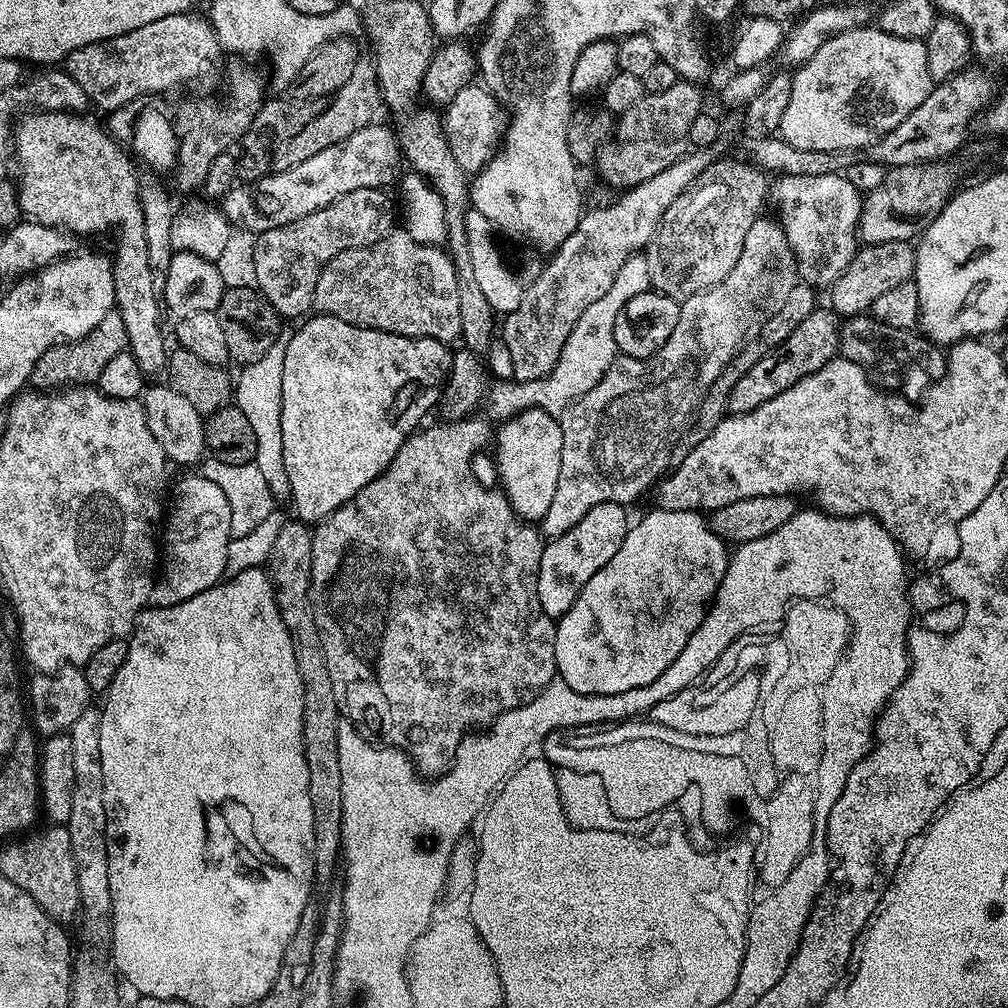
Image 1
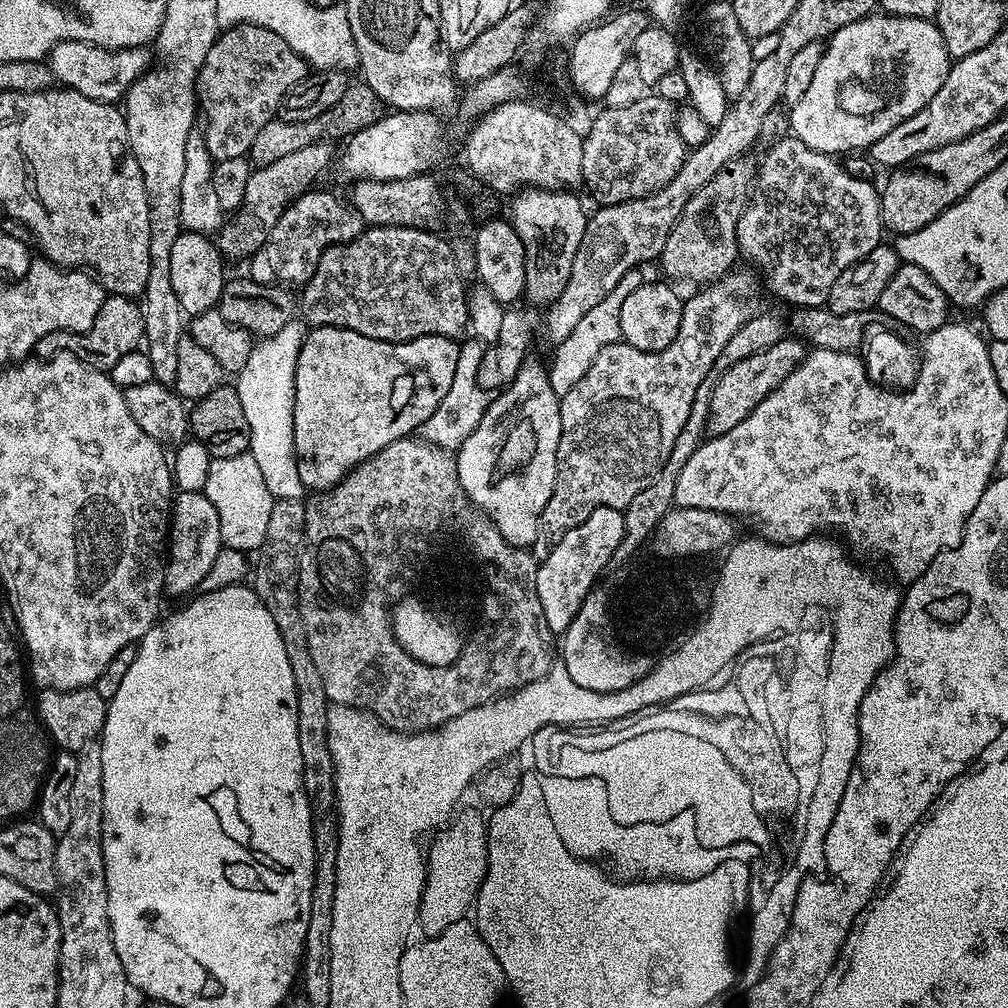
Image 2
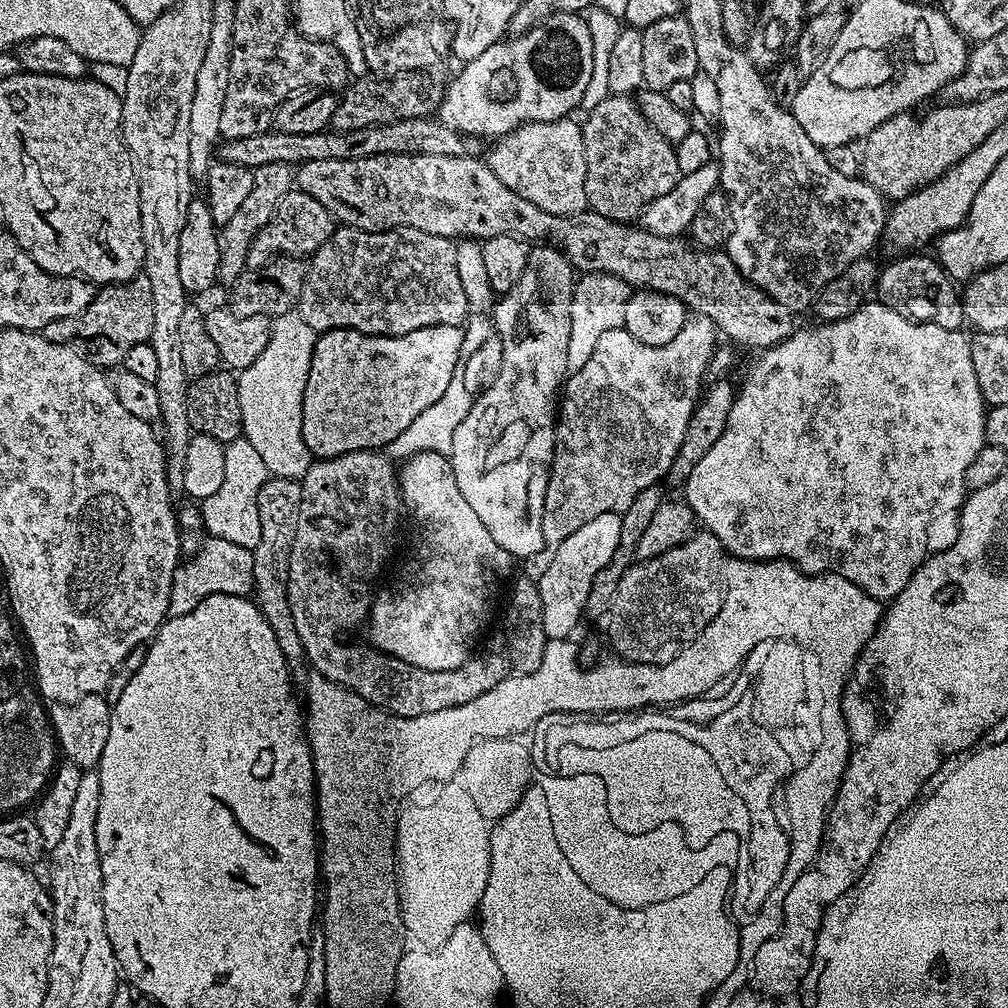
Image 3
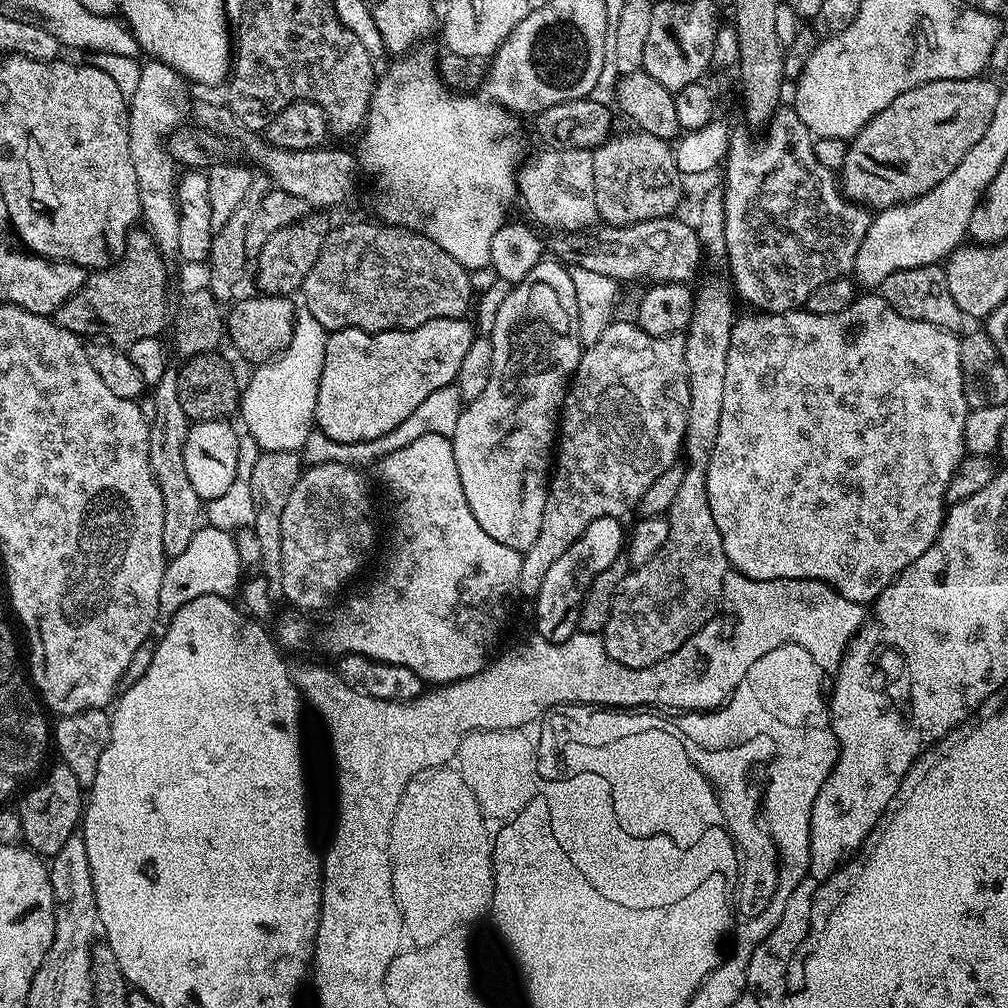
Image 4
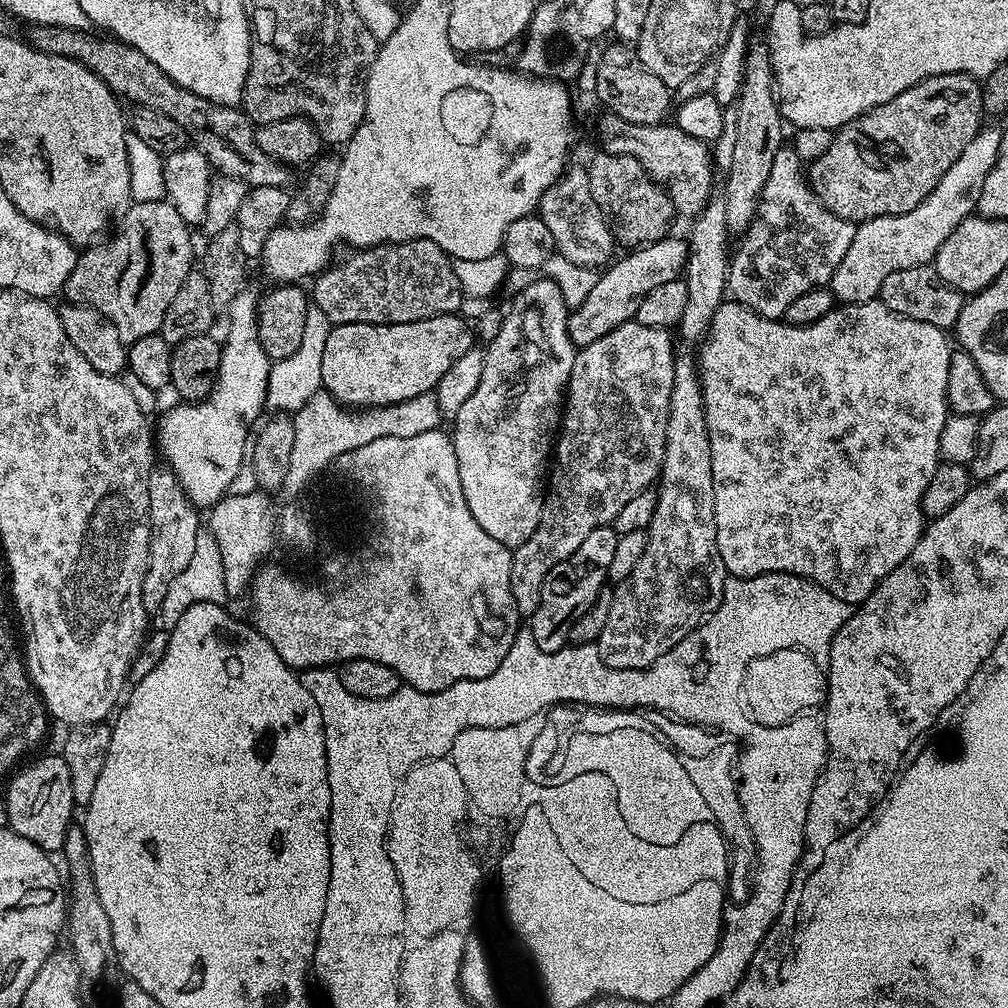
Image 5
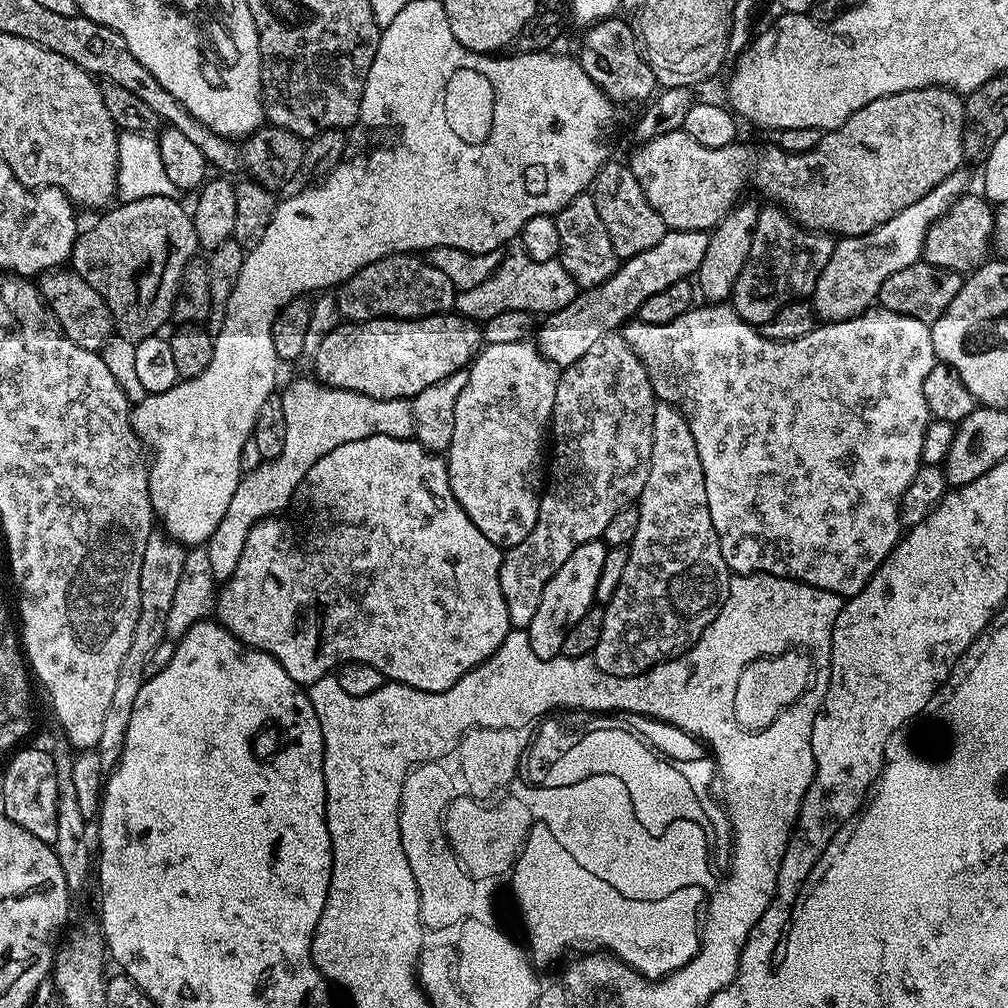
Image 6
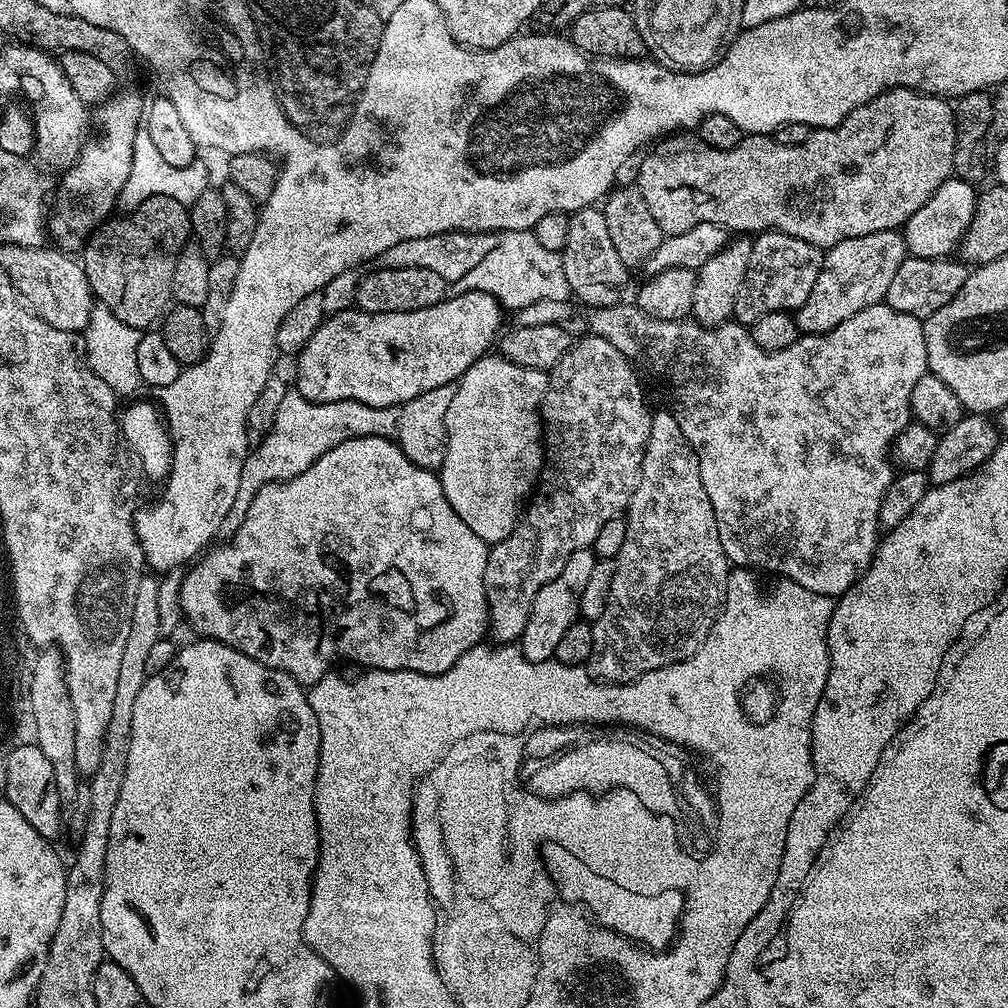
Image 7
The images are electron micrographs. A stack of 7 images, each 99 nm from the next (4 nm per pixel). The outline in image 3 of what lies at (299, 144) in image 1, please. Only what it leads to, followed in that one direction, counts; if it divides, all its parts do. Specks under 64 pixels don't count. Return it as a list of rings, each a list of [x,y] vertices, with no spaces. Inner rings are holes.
[[[270,162],[254,170],[254,190],[242,202],[240,209],[230,217],[230,222],[219,225],[216,241],[218,242],[218,280],[224,286],[230,286],[238,277],[243,276],[248,268],[248,251],[254,238],[276,213],[278,202],[294,188],[294,168],[291,164]]]

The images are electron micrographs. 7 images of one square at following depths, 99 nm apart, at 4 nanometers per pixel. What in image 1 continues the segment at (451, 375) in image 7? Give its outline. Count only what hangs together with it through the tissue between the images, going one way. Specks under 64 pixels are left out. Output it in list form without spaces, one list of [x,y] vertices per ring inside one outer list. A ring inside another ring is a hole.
[[[312,314],[303,321],[304,325],[293,334],[284,344],[284,361],[282,362],[282,458],[286,462],[286,474],[290,474],[290,490],[292,491],[291,507],[296,507],[295,515],[304,522],[319,522],[328,517],[331,512],[338,510],[338,506],[342,506],[347,500],[352,500],[354,494],[358,494],[358,490],[362,490],[362,486],[366,486],[374,478],[378,478],[386,470],[386,466],[390,466],[390,462],[398,454],[398,450],[421,427],[420,419],[427,414],[428,411],[435,409],[439,405],[441,395],[446,387],[449,371],[452,367],[452,356],[448,352],[449,345],[443,340],[431,340],[430,338],[417,338],[416,336],[399,336],[398,334],[390,334],[389,332],[379,332],[373,328],[359,328],[350,322],[342,322],[342,318],[334,318],[333,316],[322,316]]]

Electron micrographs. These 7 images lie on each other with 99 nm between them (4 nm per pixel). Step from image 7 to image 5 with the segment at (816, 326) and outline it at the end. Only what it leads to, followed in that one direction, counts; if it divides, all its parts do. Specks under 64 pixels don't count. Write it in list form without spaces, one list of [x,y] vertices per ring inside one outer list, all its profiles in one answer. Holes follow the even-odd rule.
[[[981,127],[979,134],[970,142],[970,146],[962,150],[958,162],[954,162],[954,166],[946,170],[942,182],[938,182],[938,186],[934,186],[934,190],[930,190],[928,197],[918,206],[914,206],[914,210],[906,214],[883,216],[856,224],[854,242],[850,242],[850,250],[846,250],[842,262],[838,262],[838,270],[834,270],[830,285],[841,305],[861,304],[867,300],[877,299],[882,290],[882,282],[886,282],[886,278],[894,270],[906,270],[910,266],[935,261],[936,251],[940,249],[942,242],[946,242],[946,238],[950,238],[950,234],[954,234],[954,226],[958,226],[958,222],[962,222],[976,212],[976,203],[982,194],[982,186],[986,186],[986,174],[994,170],[994,162],[998,158],[998,150],[1002,146],[1004,135],[1001,129]]]

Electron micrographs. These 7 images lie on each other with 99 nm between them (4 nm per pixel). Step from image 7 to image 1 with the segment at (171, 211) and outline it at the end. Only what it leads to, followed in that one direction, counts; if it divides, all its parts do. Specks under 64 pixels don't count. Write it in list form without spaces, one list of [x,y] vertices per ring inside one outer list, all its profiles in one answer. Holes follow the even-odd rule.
[[[113,310],[80,340],[61,342],[48,348],[38,362],[34,362],[34,370],[30,374],[28,384],[36,390],[63,390],[69,386],[92,386],[97,383],[106,362],[114,358],[114,354],[125,351],[128,346],[126,325],[119,312]]]

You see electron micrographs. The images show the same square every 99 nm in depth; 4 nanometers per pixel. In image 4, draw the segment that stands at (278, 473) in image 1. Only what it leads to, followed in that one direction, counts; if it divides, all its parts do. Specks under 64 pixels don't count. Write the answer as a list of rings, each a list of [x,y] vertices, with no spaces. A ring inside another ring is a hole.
[[[303,306],[297,307],[294,334],[290,342],[273,360],[257,364],[251,369],[252,377],[248,385],[243,385],[238,405],[238,416],[244,419],[243,431],[257,442],[257,446],[265,452],[300,452],[304,447],[309,432],[313,431],[316,419],[316,403],[318,402],[318,382],[322,378],[322,362],[326,362],[326,342],[328,329],[322,326]]]

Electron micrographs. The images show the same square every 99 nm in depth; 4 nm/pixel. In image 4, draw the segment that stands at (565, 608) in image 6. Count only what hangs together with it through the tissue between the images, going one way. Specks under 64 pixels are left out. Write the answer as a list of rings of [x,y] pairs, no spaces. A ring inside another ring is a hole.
[[[614,516],[598,518],[598,522],[590,522],[590,526],[582,530],[582,534],[570,546],[570,550],[566,550],[566,554],[562,554],[562,558],[556,559],[554,566],[550,566],[546,578],[542,578],[542,590],[538,590],[534,598],[535,635],[539,639],[561,644],[577,632],[576,623],[582,598],[590,582],[594,582],[594,578],[598,578],[598,574],[602,574],[602,570],[606,570],[606,566],[610,566],[610,562],[614,562],[614,558],[618,558],[625,551],[626,528],[620,524],[623,523]]]

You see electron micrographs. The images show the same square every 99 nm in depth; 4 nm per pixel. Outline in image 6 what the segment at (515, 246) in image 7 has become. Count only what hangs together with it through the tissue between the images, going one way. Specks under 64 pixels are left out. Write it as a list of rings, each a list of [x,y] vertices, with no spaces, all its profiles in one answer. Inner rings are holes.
[[[523,250],[508,252],[504,261],[478,286],[474,286],[465,292],[457,291],[455,311],[461,316],[466,316],[470,320],[483,322],[494,318],[494,314],[502,314],[502,310],[522,310],[529,314],[547,314],[557,312],[578,295],[578,285],[576,279],[566,271],[560,264],[559,259],[550,262],[534,262]]]

